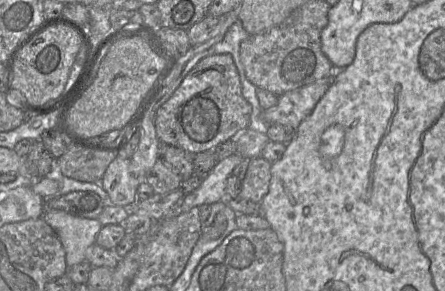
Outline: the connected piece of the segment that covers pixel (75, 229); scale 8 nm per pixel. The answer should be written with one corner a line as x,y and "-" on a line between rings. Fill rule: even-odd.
45,209
42,218
58,235
65,250
68,268
86,260
87,249
96,243
96,236
102,228
98,219
81,218
58,209

